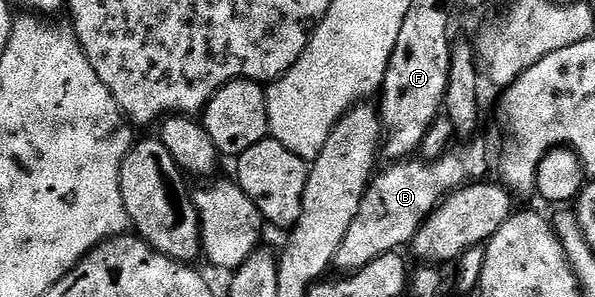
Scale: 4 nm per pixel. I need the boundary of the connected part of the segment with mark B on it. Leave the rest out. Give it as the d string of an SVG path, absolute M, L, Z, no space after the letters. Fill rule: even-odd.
M476 141L460 144L464 146L453 145L443 156L431 159L431 161L396 160L389 165L392 166L389 170L382 171L383 169L381 169L368 183L368 190L358 208L358 216L354 216L354 224L350 224L350 232L346 232L346 240L342 240L342 248L338 248L334 263L335 269L344 270L340 272L355 272L361 270L366 264L370 264L370 260L374 260L378 256L391 254L407 247L418 232L420 225L431 216L444 195L469 185L473 180L483 179L487 175L484 173L488 170L488 146L484 142Z

